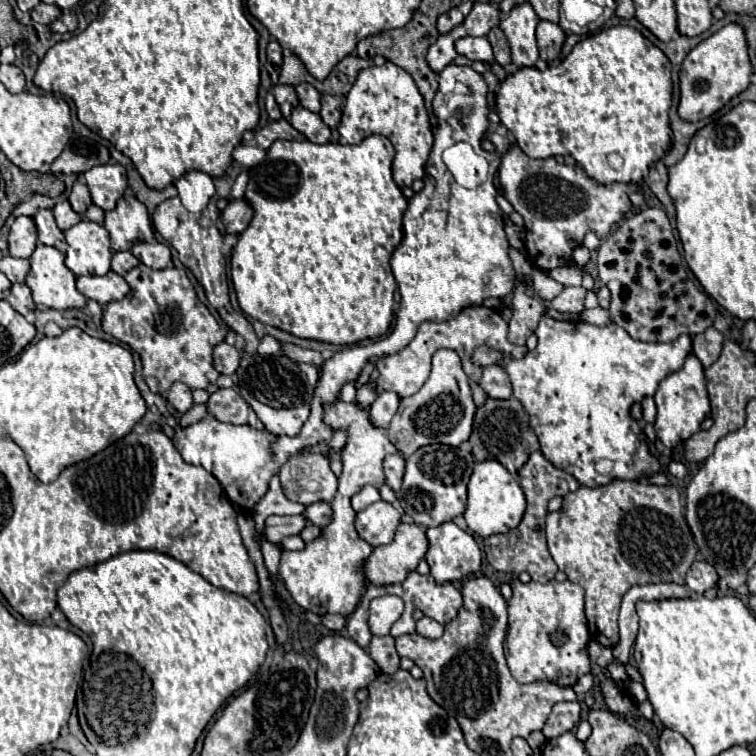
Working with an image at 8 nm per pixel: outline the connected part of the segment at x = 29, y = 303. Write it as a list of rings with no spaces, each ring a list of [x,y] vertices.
[[[14,284],[12,294],[8,296],[8,302],[12,304],[12,308],[16,312],[20,312],[26,318],[30,318],[32,312],[36,310],[36,304],[32,300],[32,292],[30,292],[30,288],[26,284]]]

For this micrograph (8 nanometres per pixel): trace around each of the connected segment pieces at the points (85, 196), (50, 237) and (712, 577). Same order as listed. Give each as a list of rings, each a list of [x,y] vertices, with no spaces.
[[[76,182],[76,184],[74,184],[74,188],[72,188],[68,200],[70,200],[74,212],[78,212],[78,214],[84,214],[86,208],[92,204],[90,192],[88,192],[88,188],[86,188],[84,182]]]
[[[40,210],[36,216],[34,216],[34,222],[36,222],[36,228],[38,228],[38,240],[46,246],[54,246],[58,248],[60,252],[66,252],[68,244],[64,240],[64,232],[56,226],[54,222],[54,216],[50,210]]]
[[[696,560],[686,574],[686,586],[690,590],[694,590],[696,594],[704,594],[716,582],[718,582],[718,574],[716,574],[714,566],[710,566],[706,562],[700,562],[700,560]]]

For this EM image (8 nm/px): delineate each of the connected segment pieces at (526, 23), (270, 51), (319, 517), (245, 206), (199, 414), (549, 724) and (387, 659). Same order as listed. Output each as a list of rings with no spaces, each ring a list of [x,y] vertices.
[[[524,2],[508,14],[506,20],[500,22],[502,32],[508,38],[508,44],[512,48],[512,64],[518,68],[534,66],[538,60],[538,46],[536,46],[536,26],[538,16],[530,2]]]
[[[271,40],[266,50],[267,61],[271,66],[280,66],[283,62],[282,47],[276,40]]]
[[[316,502],[316,504],[310,504],[304,514],[312,524],[326,526],[326,524],[330,524],[332,508],[330,508],[330,502]]]
[[[236,200],[230,202],[224,210],[222,210],[222,224],[224,224],[224,234],[242,234],[250,220],[252,220],[252,206],[246,200]]]
[[[194,404],[180,420],[180,426],[190,426],[190,424],[196,424],[198,420],[202,420],[204,416],[208,414],[208,408],[206,404]]]
[[[558,702],[550,712],[550,716],[542,728],[542,734],[550,740],[564,732],[574,730],[578,726],[578,722],[580,722],[578,702]]]
[[[374,636],[368,652],[384,674],[394,674],[400,668],[400,656],[394,648],[392,636]]]

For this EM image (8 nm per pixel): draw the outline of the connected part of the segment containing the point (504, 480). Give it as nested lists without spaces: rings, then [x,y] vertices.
[[[484,460],[474,466],[474,472],[468,482],[468,502],[464,512],[464,520],[470,532],[480,534],[484,538],[508,532],[520,524],[524,510],[526,500],[520,484],[512,478],[512,474],[506,468],[502,468],[502,464],[498,464],[498,460]]]

